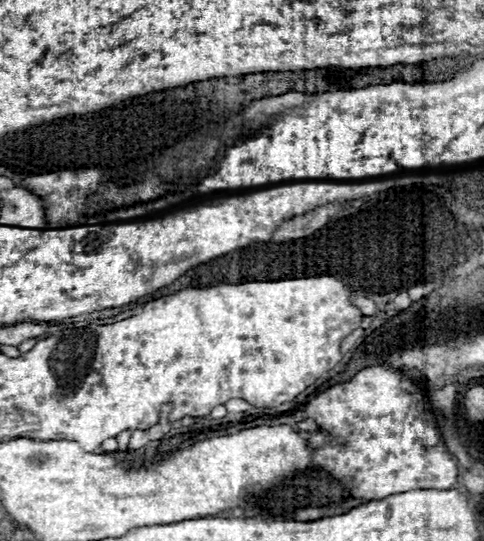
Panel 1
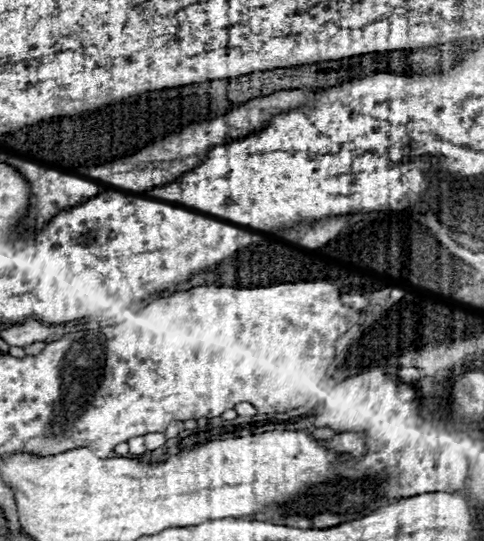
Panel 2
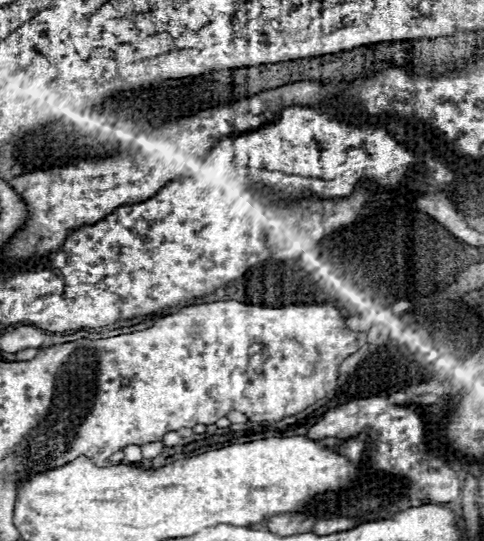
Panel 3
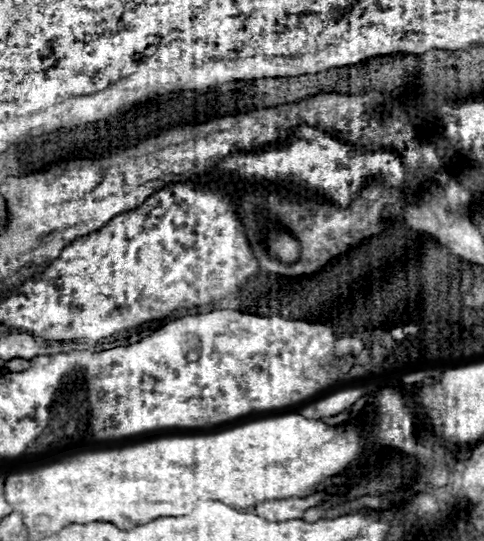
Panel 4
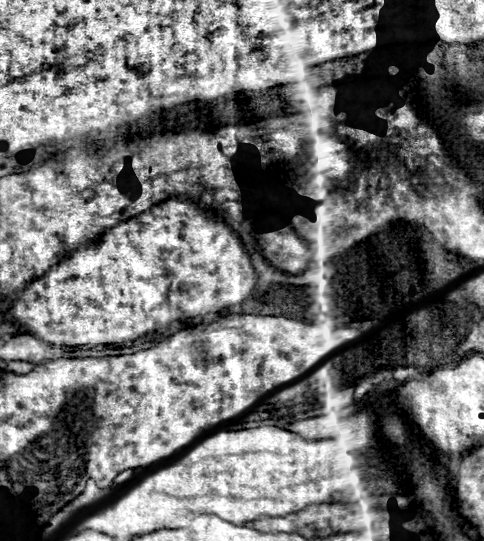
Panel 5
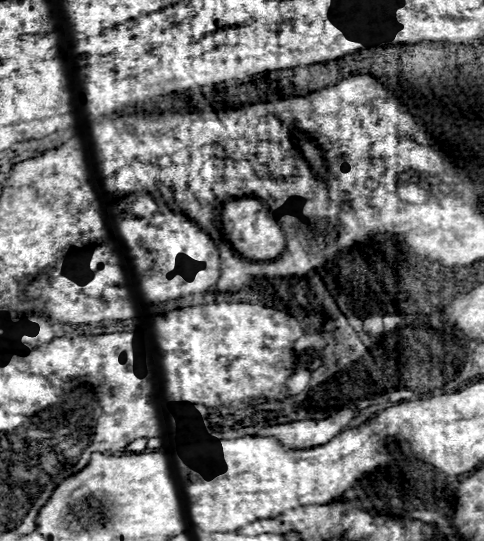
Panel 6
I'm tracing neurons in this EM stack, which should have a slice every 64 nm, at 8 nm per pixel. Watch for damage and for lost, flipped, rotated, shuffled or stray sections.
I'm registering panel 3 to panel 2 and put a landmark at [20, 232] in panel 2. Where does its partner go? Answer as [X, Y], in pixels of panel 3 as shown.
[31, 247]

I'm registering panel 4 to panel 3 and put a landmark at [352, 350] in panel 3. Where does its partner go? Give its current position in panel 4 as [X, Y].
[348, 365]

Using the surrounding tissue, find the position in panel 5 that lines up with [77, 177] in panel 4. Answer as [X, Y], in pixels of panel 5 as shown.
[80, 180]

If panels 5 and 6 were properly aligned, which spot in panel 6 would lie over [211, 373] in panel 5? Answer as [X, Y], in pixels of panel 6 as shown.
[171, 358]

